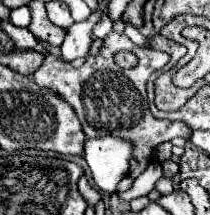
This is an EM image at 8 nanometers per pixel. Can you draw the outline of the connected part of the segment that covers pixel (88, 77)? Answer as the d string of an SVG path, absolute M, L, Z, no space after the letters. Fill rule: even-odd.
M113 31L107 35L107 41L103 41L99 53L95 57L93 55L85 57L85 63L81 67L73 67L67 61L47 55L41 67L33 73L33 79L37 81L37 85L47 87L57 95L61 95L73 107L79 121L83 123L83 133L87 139L101 137L101 135L117 135L117 121L119 121L119 135L129 139L133 145L129 177L135 179L153 161L157 145L171 141L173 137L187 139L191 135L191 129L181 121L155 119L147 105L147 91L145 91L147 79L153 71L161 69L167 61L169 61L167 53L155 49L141 49L127 35ZM123 49L133 51L139 57L137 67L121 69L119 65L115 65L113 55Z

